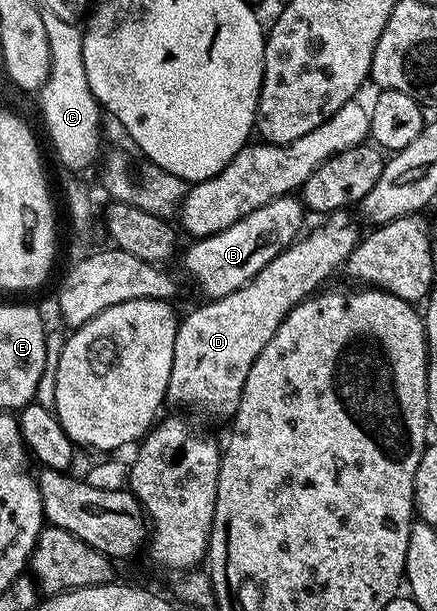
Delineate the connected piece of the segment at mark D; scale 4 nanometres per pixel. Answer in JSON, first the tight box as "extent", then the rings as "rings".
{"extent":[166,210,361,420],"rings":[[[346,210],[332,211],[322,222],[323,224],[316,231],[308,230],[290,247],[286,247],[277,257],[273,257],[273,261],[269,261],[269,265],[265,265],[265,269],[261,269],[261,273],[257,273],[257,277],[253,277],[244,287],[220,299],[204,302],[204,307],[189,312],[184,319],[182,316],[177,337],[173,341],[173,369],[169,373],[167,386],[166,402],[175,406],[172,408],[196,407],[199,411],[208,411],[219,419],[225,418],[224,420],[237,413],[245,377],[249,377],[249,369],[253,369],[253,361],[257,361],[261,349],[269,345],[281,321],[285,321],[287,314],[297,304],[316,294],[326,284],[323,282],[338,267],[340,270],[346,264],[349,253],[353,253],[353,249],[359,244],[361,230],[359,231],[354,217]]]}

